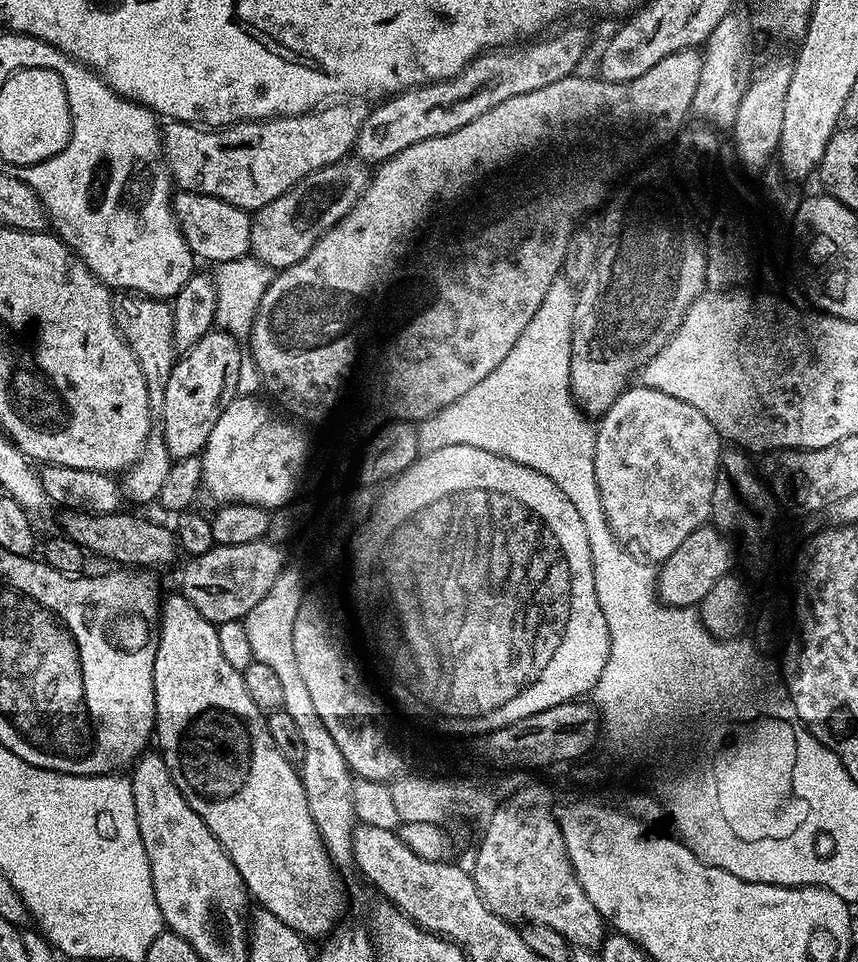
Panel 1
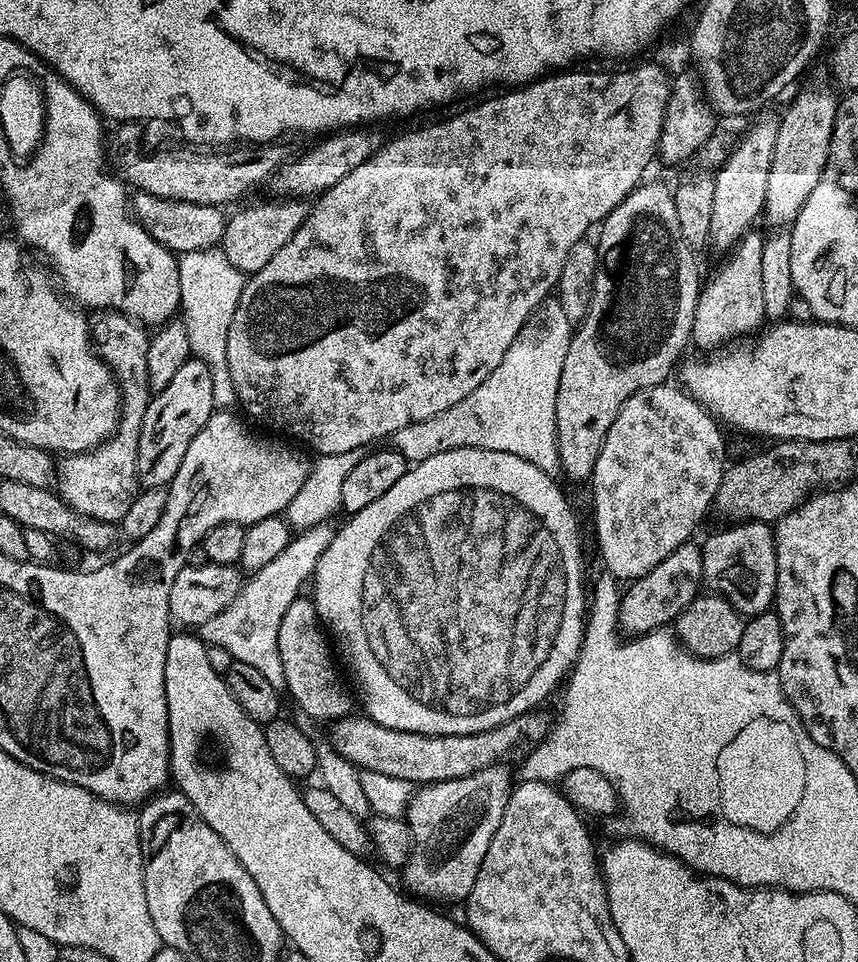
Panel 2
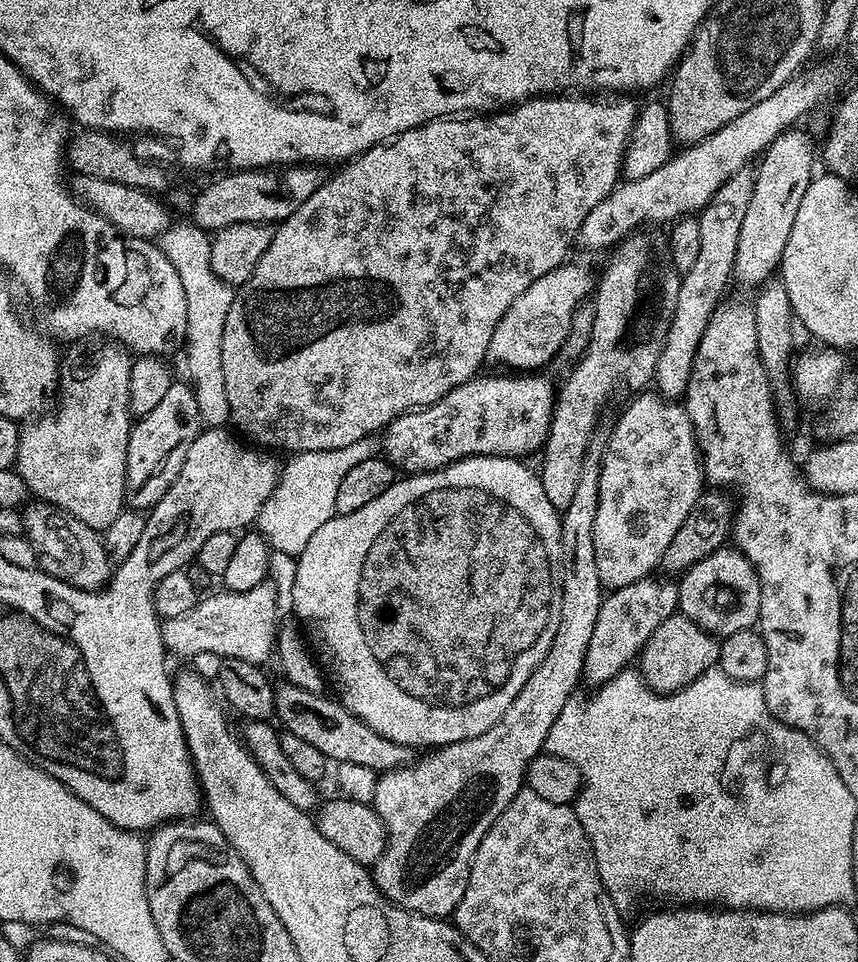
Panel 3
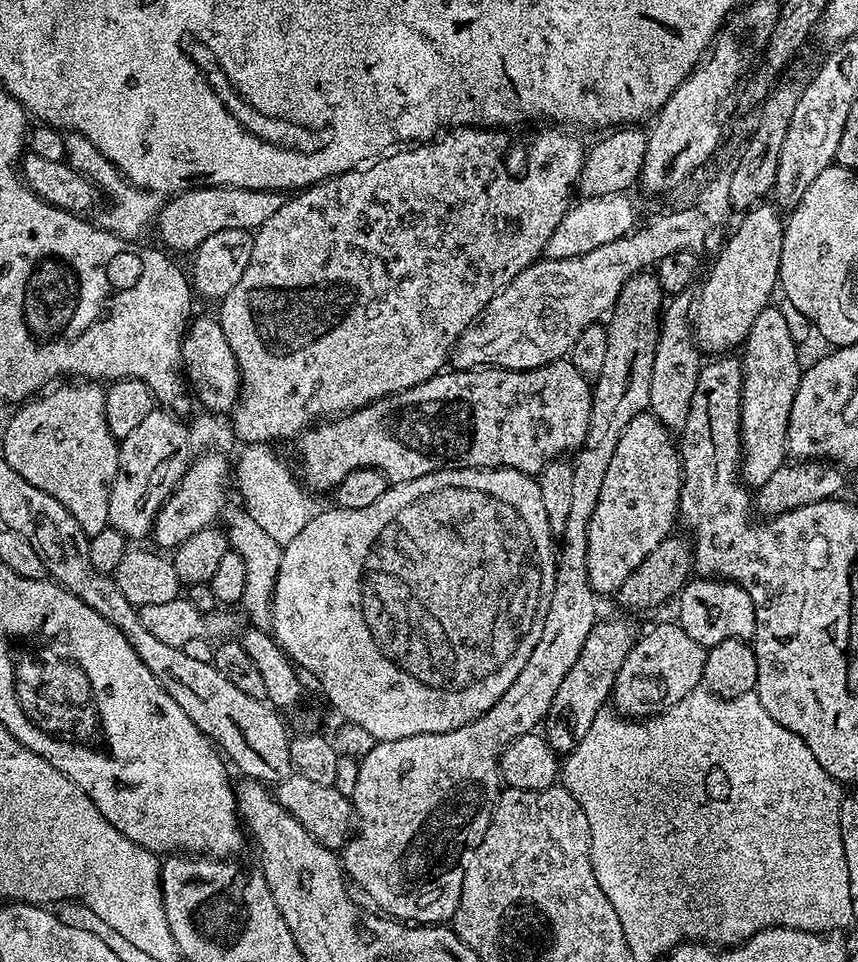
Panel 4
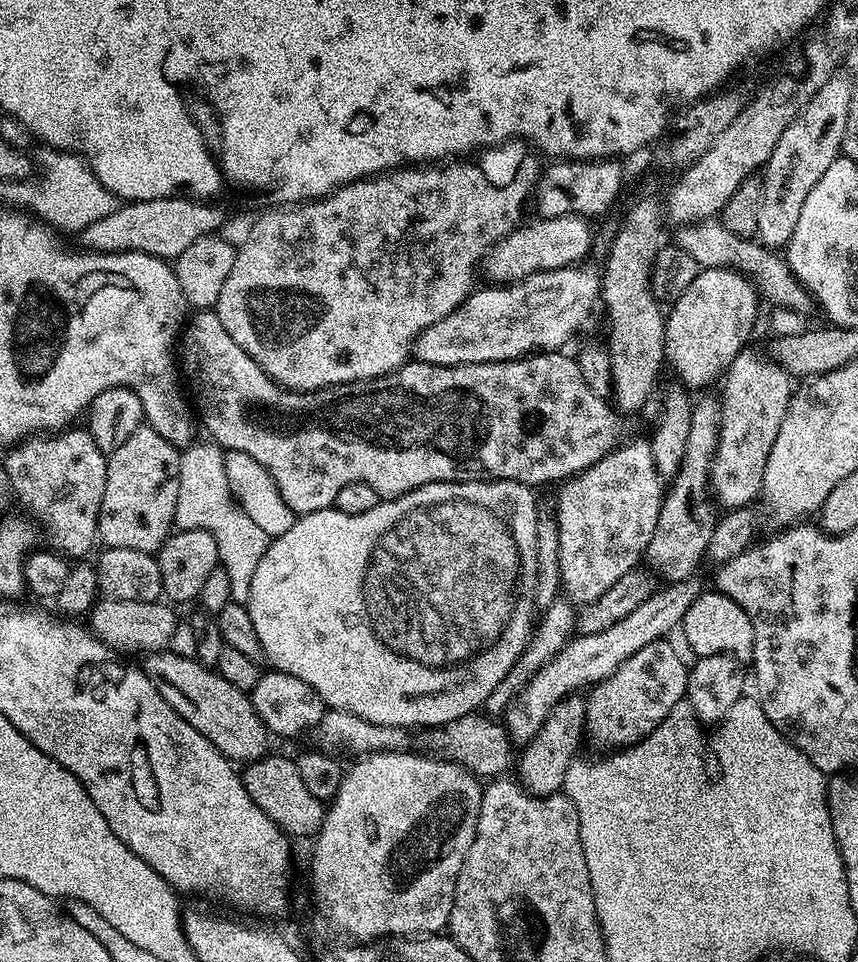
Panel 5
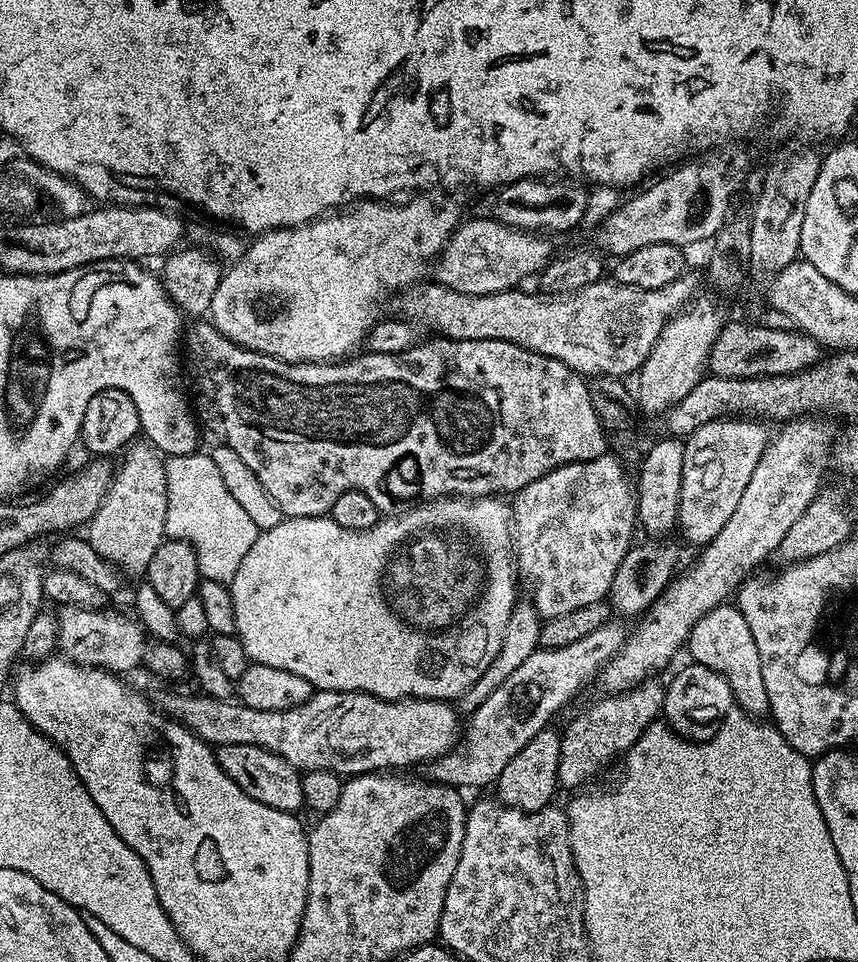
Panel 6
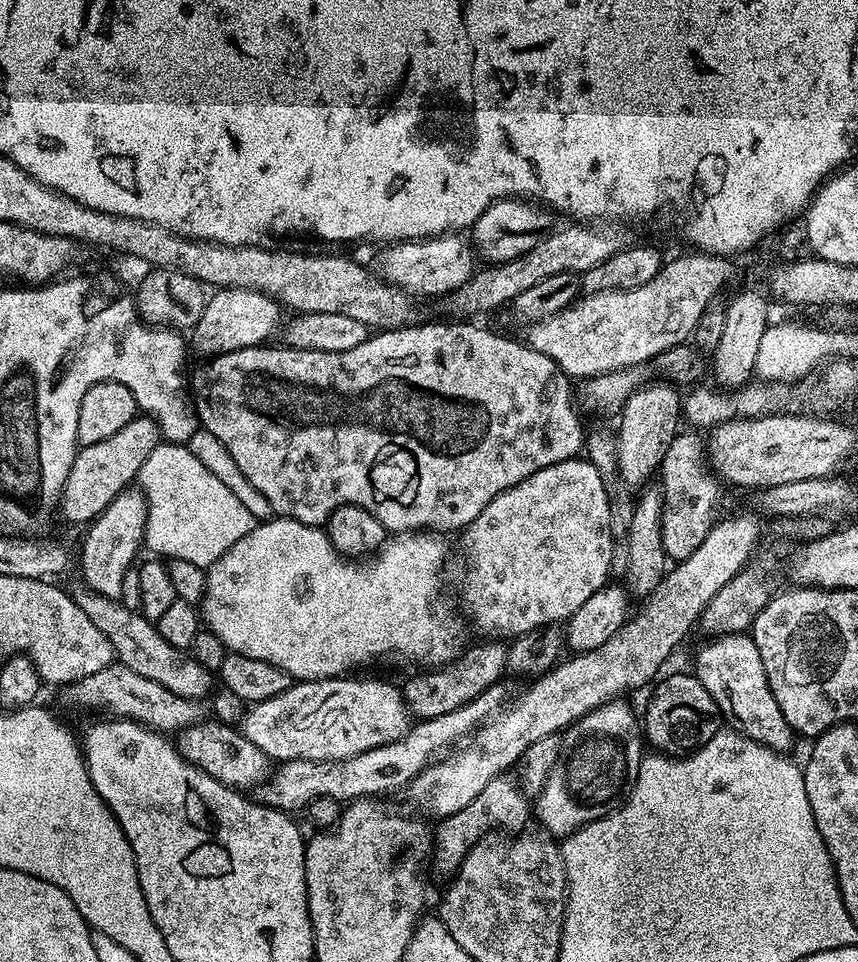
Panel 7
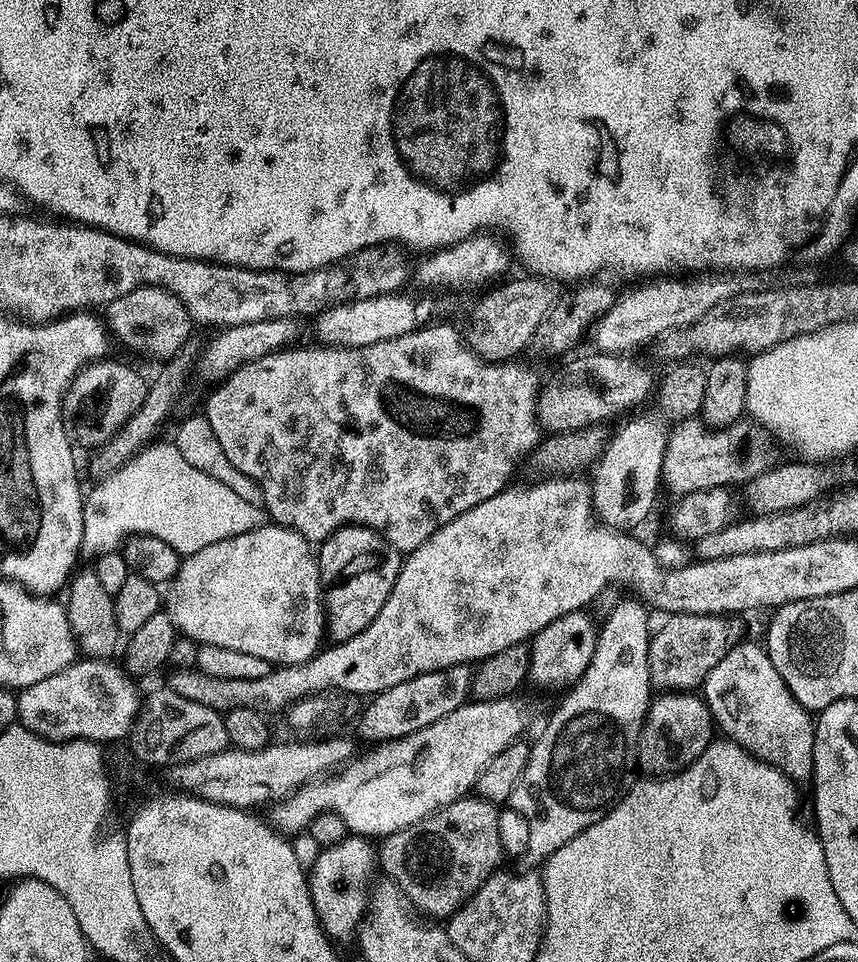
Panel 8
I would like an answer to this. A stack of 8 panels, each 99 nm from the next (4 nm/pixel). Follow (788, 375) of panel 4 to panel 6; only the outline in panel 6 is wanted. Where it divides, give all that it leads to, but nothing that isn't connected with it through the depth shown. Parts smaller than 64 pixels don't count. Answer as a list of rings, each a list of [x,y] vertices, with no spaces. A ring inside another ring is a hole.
[[[721,418],[698,426],[684,440],[678,532],[695,546],[708,544],[730,522],[770,439],[769,425],[755,418]]]

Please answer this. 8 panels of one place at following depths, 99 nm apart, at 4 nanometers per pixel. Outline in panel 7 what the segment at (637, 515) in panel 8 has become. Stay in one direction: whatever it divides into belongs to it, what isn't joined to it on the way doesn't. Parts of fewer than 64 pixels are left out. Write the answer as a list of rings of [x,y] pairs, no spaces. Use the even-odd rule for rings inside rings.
[[[648,382],[637,389],[624,404],[619,413],[620,432],[618,431],[618,469],[619,479],[624,479],[628,484],[644,486],[653,475],[657,475],[663,462],[667,447],[677,436],[679,424],[682,424],[682,396],[676,393],[671,383]]]

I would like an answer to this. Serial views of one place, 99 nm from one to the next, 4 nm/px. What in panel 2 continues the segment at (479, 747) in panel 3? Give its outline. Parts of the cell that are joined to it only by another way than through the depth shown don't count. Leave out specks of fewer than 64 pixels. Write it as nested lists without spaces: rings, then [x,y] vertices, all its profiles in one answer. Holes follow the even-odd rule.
[[[497,762],[474,774],[425,784],[413,791],[406,805],[408,829],[412,832],[412,853],[402,865],[405,884],[403,887],[413,897],[423,898],[428,902],[467,901],[470,890],[474,890],[474,882],[478,878],[482,858],[486,858],[486,850],[490,850],[490,838],[494,838],[494,830],[498,830],[498,822],[502,822],[508,795],[512,793],[514,787],[512,772],[507,768],[508,766],[507,763]]]

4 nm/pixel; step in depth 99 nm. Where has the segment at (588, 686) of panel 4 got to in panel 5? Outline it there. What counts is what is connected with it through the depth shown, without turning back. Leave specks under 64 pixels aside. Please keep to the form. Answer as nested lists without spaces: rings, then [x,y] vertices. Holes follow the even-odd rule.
[[[567,695],[553,706],[536,736],[527,742],[525,752],[518,756],[518,780],[525,792],[532,796],[555,796],[563,789],[566,770],[570,770],[573,760],[577,759],[580,743],[585,743],[586,722],[587,702],[583,695]]]

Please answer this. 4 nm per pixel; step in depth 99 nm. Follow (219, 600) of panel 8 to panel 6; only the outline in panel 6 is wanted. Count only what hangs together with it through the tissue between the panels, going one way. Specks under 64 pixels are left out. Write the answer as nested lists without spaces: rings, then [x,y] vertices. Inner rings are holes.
[[[445,496],[442,500],[421,502],[407,510],[385,515],[366,530],[346,530],[328,516],[294,516],[281,520],[274,530],[261,532],[250,548],[250,554],[246,554],[242,560],[242,566],[238,566],[238,574],[234,574],[230,581],[236,623],[234,634],[242,642],[249,661],[262,666],[275,666],[278,670],[290,670],[290,674],[306,678],[312,689],[321,692],[365,692],[379,700],[459,701],[482,678],[502,650],[502,638],[508,629],[510,614],[518,603],[518,573],[512,551],[512,510],[502,501],[494,496]]]

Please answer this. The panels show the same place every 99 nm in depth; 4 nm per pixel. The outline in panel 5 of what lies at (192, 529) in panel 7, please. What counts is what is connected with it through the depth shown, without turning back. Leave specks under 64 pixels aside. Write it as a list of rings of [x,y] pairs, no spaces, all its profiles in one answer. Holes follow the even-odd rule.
[[[194,448],[188,451],[186,458],[180,462],[175,527],[197,528],[214,534],[214,542],[218,542],[220,555],[219,567],[224,568],[230,578],[231,603],[247,605],[250,578],[254,578],[254,570],[258,570],[258,562],[262,562],[262,554],[266,554],[270,538],[266,530],[260,529],[230,494],[223,453],[194,451]]]

